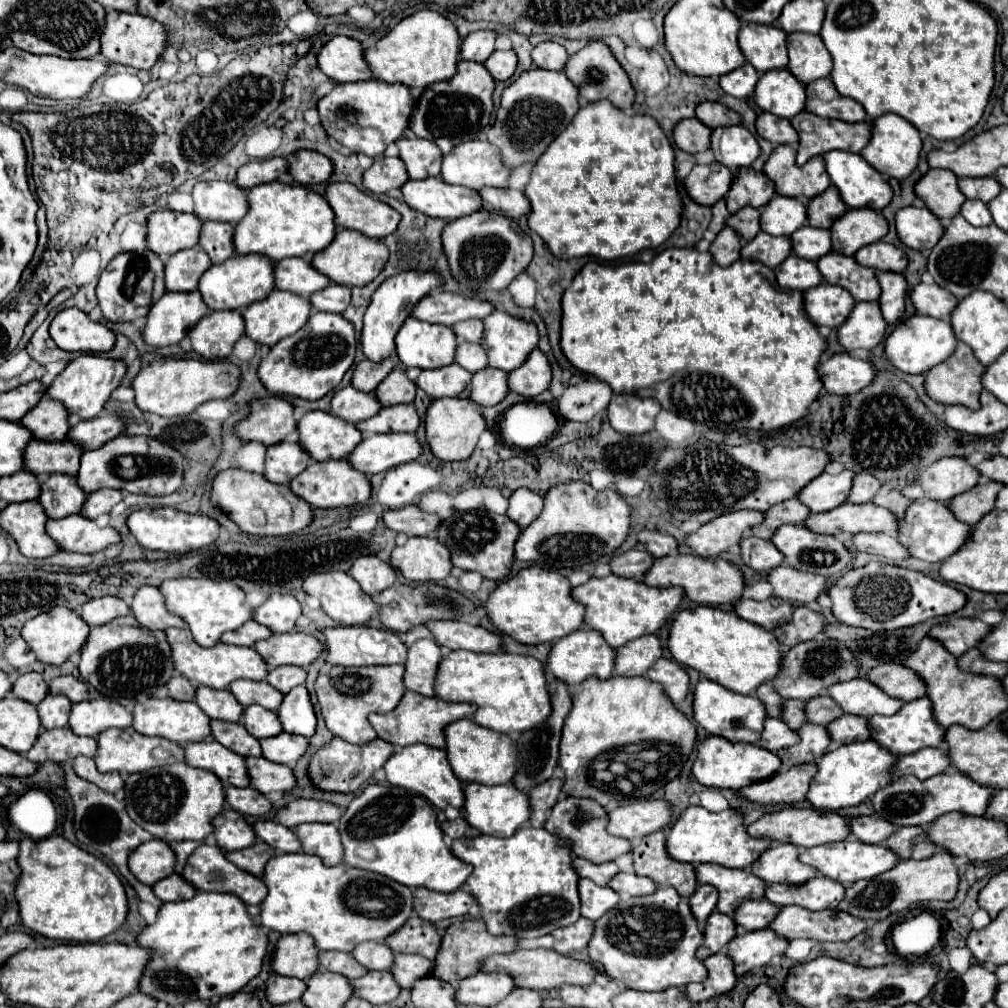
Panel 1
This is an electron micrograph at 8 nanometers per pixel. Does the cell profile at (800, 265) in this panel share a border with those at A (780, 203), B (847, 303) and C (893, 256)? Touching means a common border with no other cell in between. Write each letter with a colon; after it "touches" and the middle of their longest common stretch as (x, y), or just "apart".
A: apart
B: touches (813, 286)
C: apart

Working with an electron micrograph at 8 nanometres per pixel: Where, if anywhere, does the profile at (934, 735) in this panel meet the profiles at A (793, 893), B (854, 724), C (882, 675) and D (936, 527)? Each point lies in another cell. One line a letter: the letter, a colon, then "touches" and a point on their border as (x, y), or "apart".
A: apart
B: touches (869, 727)
C: touches (915, 698)
D: apart

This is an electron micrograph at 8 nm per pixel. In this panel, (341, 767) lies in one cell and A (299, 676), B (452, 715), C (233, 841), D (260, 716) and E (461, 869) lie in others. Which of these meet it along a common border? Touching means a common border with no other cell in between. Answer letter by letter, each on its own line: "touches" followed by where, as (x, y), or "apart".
A: apart
B: touches (386, 741)
C: apart
D: apart
E: touches (364, 784)

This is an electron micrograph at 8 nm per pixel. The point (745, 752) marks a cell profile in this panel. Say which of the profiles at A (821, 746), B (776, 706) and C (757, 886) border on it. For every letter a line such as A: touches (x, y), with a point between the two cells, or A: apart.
A: touches (780, 759)
B: apart
C: apart

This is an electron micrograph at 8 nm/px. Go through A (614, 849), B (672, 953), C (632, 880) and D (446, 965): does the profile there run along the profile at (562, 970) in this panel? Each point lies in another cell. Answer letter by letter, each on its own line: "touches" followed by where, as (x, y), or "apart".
A: apart
B: touches (596, 965)
C: apart
D: touches (495, 954)

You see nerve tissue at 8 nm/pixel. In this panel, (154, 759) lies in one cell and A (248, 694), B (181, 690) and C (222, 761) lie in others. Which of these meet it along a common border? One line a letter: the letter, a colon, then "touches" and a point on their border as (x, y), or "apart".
A: apart
B: apart
C: touches (184, 753)

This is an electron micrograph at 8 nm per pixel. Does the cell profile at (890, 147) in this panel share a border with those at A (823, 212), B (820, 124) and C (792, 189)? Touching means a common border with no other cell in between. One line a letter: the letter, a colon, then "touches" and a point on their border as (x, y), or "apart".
A: apart
B: touches (870, 136)
C: apart

